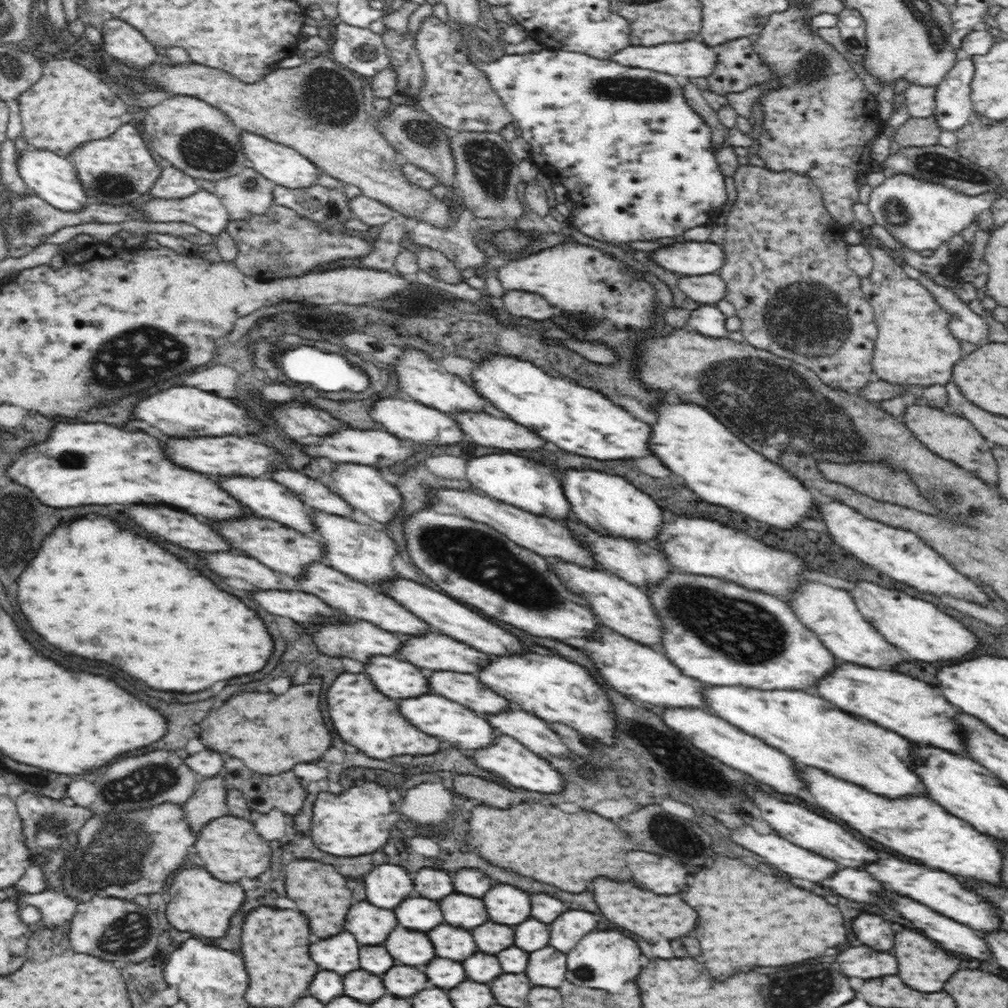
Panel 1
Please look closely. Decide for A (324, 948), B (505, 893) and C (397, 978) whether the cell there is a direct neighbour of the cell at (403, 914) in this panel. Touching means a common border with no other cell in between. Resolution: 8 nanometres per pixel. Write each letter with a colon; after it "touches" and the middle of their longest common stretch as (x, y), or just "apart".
A: apart
B: apart
C: apart

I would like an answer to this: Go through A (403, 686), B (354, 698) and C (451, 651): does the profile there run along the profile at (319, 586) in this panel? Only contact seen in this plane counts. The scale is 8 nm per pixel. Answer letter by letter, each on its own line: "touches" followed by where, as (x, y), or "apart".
A: apart
B: apart
C: touches (420, 634)

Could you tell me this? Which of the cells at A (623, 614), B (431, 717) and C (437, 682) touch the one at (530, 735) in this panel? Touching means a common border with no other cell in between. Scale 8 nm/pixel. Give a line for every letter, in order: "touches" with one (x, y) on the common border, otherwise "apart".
A: apart
B: touches (490, 725)
C: touches (499, 713)

